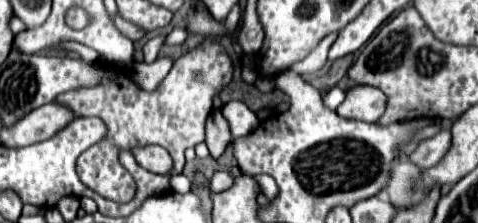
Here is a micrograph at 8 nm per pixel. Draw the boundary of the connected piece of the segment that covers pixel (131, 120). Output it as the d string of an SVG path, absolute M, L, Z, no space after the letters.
M205 38L199 46L175 60L171 72L155 92L139 88L129 68L111 66L117 72L113 82L89 90L73 90L61 94L57 100L69 106L77 116L97 116L107 126L107 138L79 156L77 172L81 182L113 202L127 203L133 199L136 184L119 162L119 153L137 146L159 144L167 148L175 160L175 174L185 166L183 152L205 140L205 120L213 110L213 98L231 82L233 60L229 52L213 38Z

